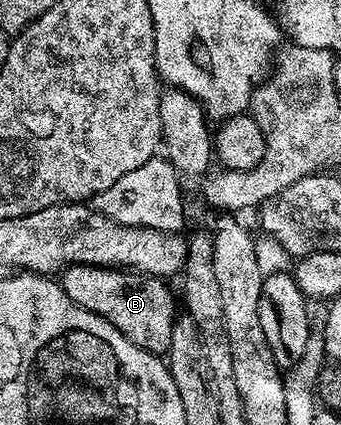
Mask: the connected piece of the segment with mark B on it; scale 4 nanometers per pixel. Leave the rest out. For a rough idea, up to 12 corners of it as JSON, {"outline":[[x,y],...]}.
{"outline":[[69,265],[67,299],[168,354],[179,305],[162,278]]}

